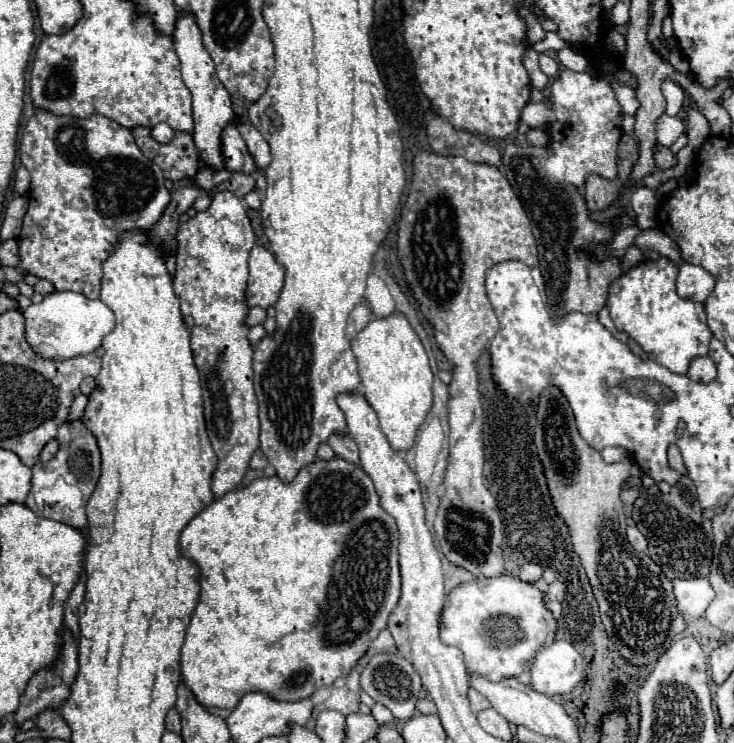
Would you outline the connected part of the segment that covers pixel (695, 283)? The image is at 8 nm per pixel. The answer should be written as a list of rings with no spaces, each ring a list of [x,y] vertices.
[[[682,264],[678,278],[676,278],[676,290],[680,298],[704,302],[710,292],[714,290],[714,278],[708,270],[694,264]]]

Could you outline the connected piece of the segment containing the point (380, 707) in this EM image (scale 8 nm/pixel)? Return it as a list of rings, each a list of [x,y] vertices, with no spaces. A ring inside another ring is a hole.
[[[374,704],[374,706],[372,706],[372,716],[376,718],[378,724],[388,724],[388,722],[394,720],[392,712],[390,712],[384,704]]]

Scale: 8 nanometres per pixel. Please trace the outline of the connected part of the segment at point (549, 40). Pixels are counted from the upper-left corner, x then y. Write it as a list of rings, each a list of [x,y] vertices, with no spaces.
[[[548,32],[542,42],[544,42],[544,46],[532,46],[532,48],[536,52],[554,52],[554,50],[560,50],[566,46],[566,42],[556,32]]]

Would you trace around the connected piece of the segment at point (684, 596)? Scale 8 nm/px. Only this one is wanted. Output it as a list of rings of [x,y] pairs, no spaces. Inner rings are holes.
[[[708,578],[672,580],[678,610],[684,618],[700,618],[714,598],[714,590]]]

